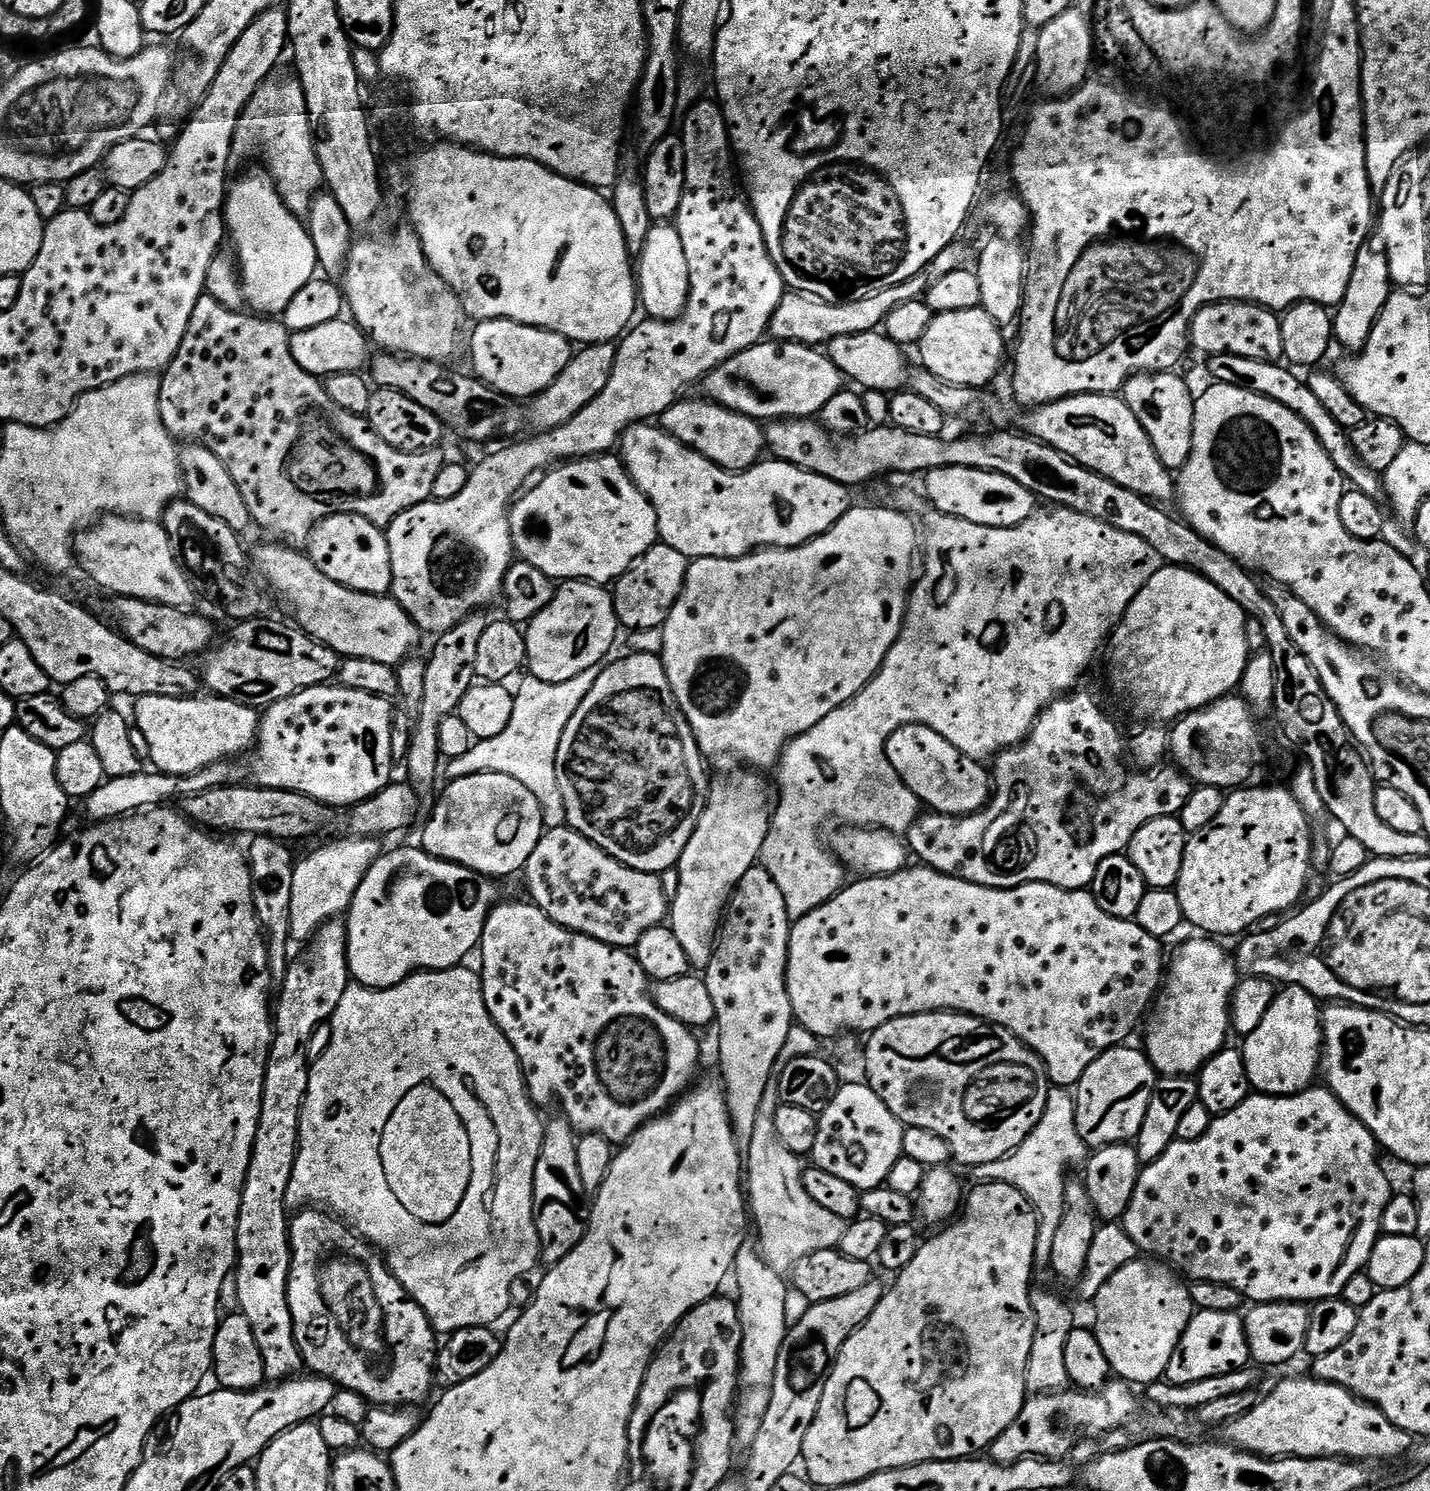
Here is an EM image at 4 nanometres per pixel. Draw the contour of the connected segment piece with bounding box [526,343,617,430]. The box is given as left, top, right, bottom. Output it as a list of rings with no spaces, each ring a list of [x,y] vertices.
[[[615,343],[589,344],[581,347],[573,355],[566,370],[562,370],[562,374],[558,374],[558,378],[554,378],[552,385],[539,392],[537,396],[531,397],[532,409],[530,407],[527,409],[526,416],[530,424],[536,427],[534,429],[551,430],[562,426],[566,422],[570,422],[570,418],[574,418],[574,414],[578,414],[578,410],[590,406],[590,402],[594,402],[594,398],[598,398],[598,394],[602,394],[602,390],[606,390],[606,382],[610,382],[610,378],[614,374],[616,349]]]

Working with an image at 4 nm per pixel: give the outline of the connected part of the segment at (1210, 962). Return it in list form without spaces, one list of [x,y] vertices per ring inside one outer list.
[[[1212,938],[1188,940],[1176,953],[1171,953],[1170,963],[1162,987],[1154,1001],[1154,1007],[1147,1017],[1146,1046],[1144,1052],[1161,1077],[1192,1076],[1199,1073],[1204,1063],[1229,1043],[1232,1023],[1232,995],[1238,983],[1238,969],[1235,959],[1223,948],[1223,943]]]

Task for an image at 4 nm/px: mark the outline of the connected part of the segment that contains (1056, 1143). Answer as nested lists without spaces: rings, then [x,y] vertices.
[[[1052,1086],[1048,1090],[1046,1110],[1042,1114],[1038,1126],[1034,1126],[1034,1130],[1026,1138],[1026,1142],[1022,1142],[1022,1146],[1018,1146],[1018,1150],[1014,1150],[1006,1158],[1002,1158],[998,1162],[986,1162],[974,1169],[974,1176],[977,1176],[975,1178],[977,1181],[1009,1184],[1018,1190],[1022,1190],[1022,1194],[1026,1194],[1026,1198],[1034,1206],[1036,1216],[1040,1220],[1040,1229],[1036,1239],[1037,1261],[1047,1262],[1050,1258],[1050,1250],[1054,1250],[1054,1233],[1057,1232],[1058,1222],[1062,1222],[1062,1214],[1064,1213],[1064,1199],[1066,1198],[1066,1190],[1064,1188],[1070,1179],[1068,1167],[1071,1164],[1083,1165],[1089,1152],[1088,1145],[1085,1144],[1084,1139],[1078,1134],[1075,1095],[1069,1089]]]

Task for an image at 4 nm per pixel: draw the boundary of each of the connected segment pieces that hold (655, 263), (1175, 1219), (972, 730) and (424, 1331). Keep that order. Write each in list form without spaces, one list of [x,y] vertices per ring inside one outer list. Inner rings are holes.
[[[653,223],[647,242],[638,254],[638,300],[654,320],[678,320],[692,295],[692,262],[675,223]]]
[[[1313,1086],[1296,1096],[1250,1094],[1244,1099],[1242,1106],[1234,1106],[1234,1110],[1215,1117],[1210,1130],[1206,1130],[1202,1138],[1194,1142],[1177,1140],[1168,1147],[1166,1154],[1162,1154],[1162,1158],[1141,1167],[1134,1198],[1130,1198],[1130,1206],[1122,1223],[1126,1234],[1134,1238],[1141,1253],[1179,1270],[1189,1281],[1209,1280],[1234,1286],[1234,1290],[1238,1290],[1241,1297],[1252,1304],[1273,1304],[1279,1300],[1328,1300],[1332,1296],[1340,1296],[1346,1282],[1350,1282],[1354,1274],[1367,1269],[1370,1254],[1382,1235],[1382,1210],[1386,1210],[1388,1199],[1394,1195],[1394,1188],[1380,1165],[1380,1156],[1382,1157],[1381,1149],[1370,1130],[1366,1130],[1366,1126],[1362,1126],[1362,1122],[1354,1118],[1354,1114],[1350,1114],[1350,1110],[1346,1110],[1344,1103],[1327,1087]]]
[[[1055,506],[1045,507],[1045,512],[1043,510],[1037,510],[1030,518],[1026,518],[1026,522],[1022,522],[1018,526],[1013,528],[991,528],[990,526],[978,526],[974,522],[966,522],[962,518],[954,518],[953,516],[947,516],[941,512],[935,510],[928,510],[928,513],[924,516],[924,524],[922,520],[922,568],[925,568],[924,577],[917,579],[915,581],[912,595],[908,598],[908,612],[904,616],[904,625],[902,630],[898,634],[898,638],[894,642],[894,646],[890,650],[890,654],[886,654],[886,658],[882,662],[882,666],[878,670],[878,674],[872,681],[870,681],[865,688],[863,688],[850,702],[846,702],[842,706],[838,706],[830,714],[826,714],[826,718],[822,718],[822,722],[818,722],[818,726],[814,726],[810,730],[806,730],[800,736],[796,736],[792,739],[790,743],[784,748],[783,754],[780,756],[780,762],[778,767],[775,769],[774,775],[776,775],[776,780],[780,783],[780,800],[775,801],[774,811],[772,813],[772,821],[770,822],[770,830],[766,834],[766,842],[762,842],[762,850],[760,851],[759,863],[763,865],[770,877],[774,878],[774,882],[778,884],[779,890],[782,890],[782,894],[785,896],[786,910],[789,911],[791,919],[793,921],[800,920],[806,914],[810,914],[810,910],[818,910],[818,906],[822,906],[830,898],[834,898],[840,893],[840,889],[844,887],[846,883],[846,869],[839,860],[836,859],[835,855],[826,847],[825,841],[824,844],[820,841],[820,827],[823,826],[827,820],[841,820],[839,823],[844,826],[859,826],[861,828],[884,828],[888,832],[895,832],[897,834],[907,833],[908,827],[912,825],[916,819],[922,814],[922,805],[918,797],[905,794],[903,791],[892,792],[893,781],[890,779],[890,769],[888,767],[888,755],[884,747],[886,742],[890,738],[890,734],[894,734],[894,730],[898,730],[902,726],[907,724],[921,724],[922,726],[930,726],[930,730],[934,730],[938,734],[942,734],[942,738],[946,738],[946,742],[950,742],[954,746],[958,746],[958,750],[962,750],[962,754],[966,754],[970,758],[981,762],[991,761],[993,758],[1000,755],[1001,752],[1005,752],[1008,748],[1015,748],[1017,744],[1021,744],[1023,740],[1028,737],[1029,732],[1036,724],[1036,719],[1040,717],[1041,712],[1052,703],[1053,700],[1071,693],[1073,689],[1077,687],[1076,684],[1080,680],[1080,675],[1087,670],[1088,667],[1092,664],[1092,659],[1096,656],[1096,651],[1100,647],[1105,647],[1106,641],[1111,637],[1115,627],[1119,624],[1120,619],[1124,616],[1124,611],[1130,606],[1130,602],[1134,602],[1136,595],[1142,590],[1142,586],[1146,586],[1146,582],[1150,582],[1150,578],[1154,578],[1154,574],[1158,574],[1158,570],[1162,567],[1162,561],[1160,555],[1156,553],[1152,547],[1146,542],[1142,542],[1142,538],[1138,538],[1134,534],[1126,534],[1126,530],[1118,530],[1114,526],[1110,526],[1106,522],[1098,522],[1094,518],[1089,516],[1083,516],[1078,514],[1074,510],[1069,508],[1058,508]]]
[[[300,1210],[291,1217],[288,1237],[292,1240],[292,1265],[288,1279],[288,1297],[290,1314],[294,1318],[294,1334],[300,1347],[300,1357],[315,1375],[324,1376],[343,1391],[362,1394],[372,1406],[420,1406],[420,1403],[431,1394],[436,1378],[436,1353],[438,1336],[434,1331],[427,1314],[412,1301],[408,1291],[394,1278],[392,1271],[384,1263],[383,1255],[373,1248],[367,1240],[353,1232],[343,1219],[337,1218],[324,1210]]]

